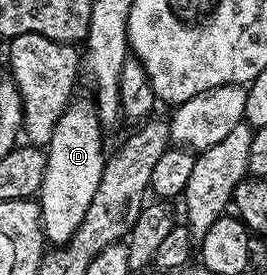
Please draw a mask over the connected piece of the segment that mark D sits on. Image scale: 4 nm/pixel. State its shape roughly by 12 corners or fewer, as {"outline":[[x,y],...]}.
{"outline":[[90,101],[67,107],[45,147],[44,238],[76,233],[106,161]]}

